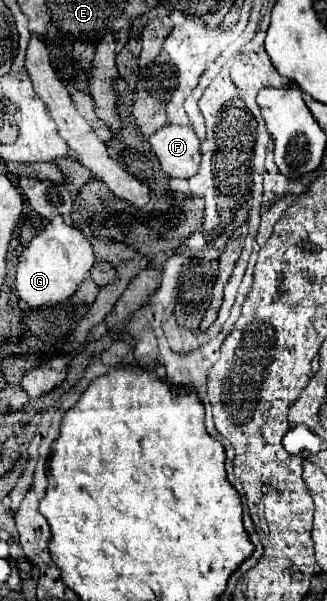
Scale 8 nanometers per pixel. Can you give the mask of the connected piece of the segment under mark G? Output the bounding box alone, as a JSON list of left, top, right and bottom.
[16,216,94,308]

